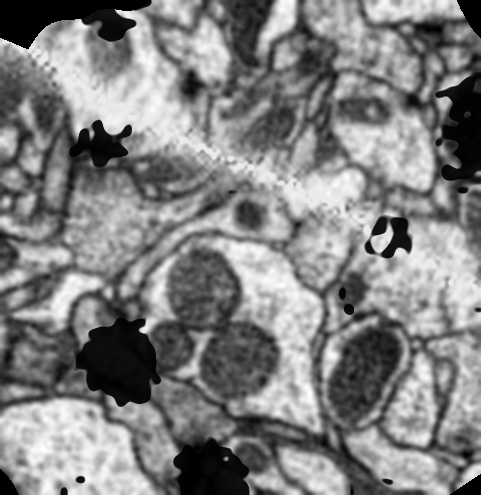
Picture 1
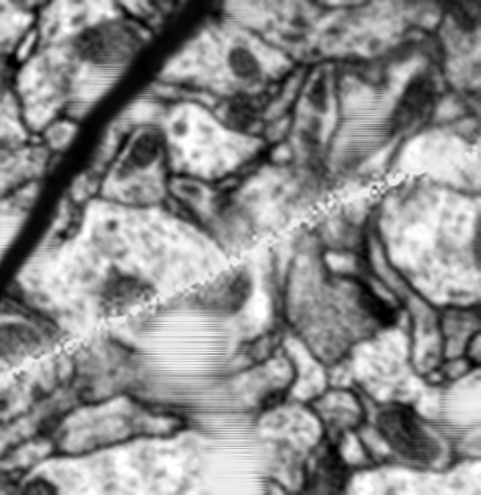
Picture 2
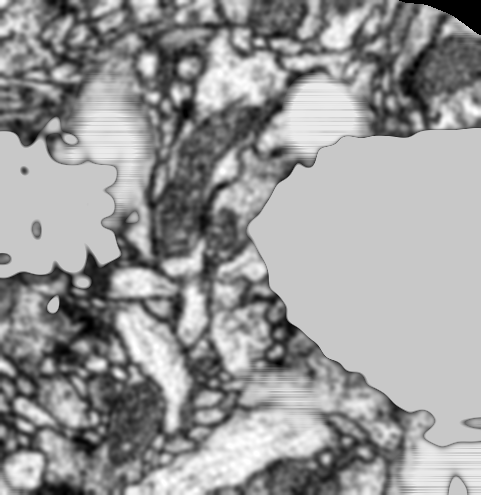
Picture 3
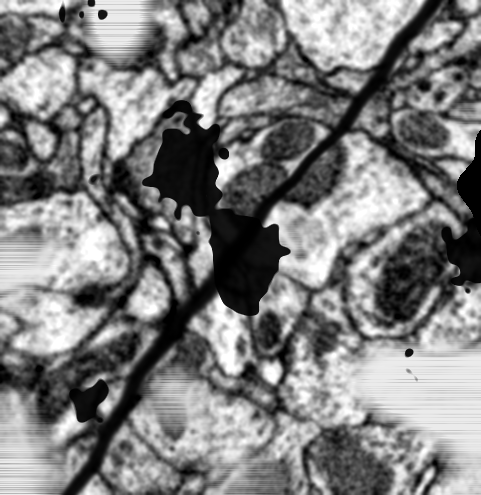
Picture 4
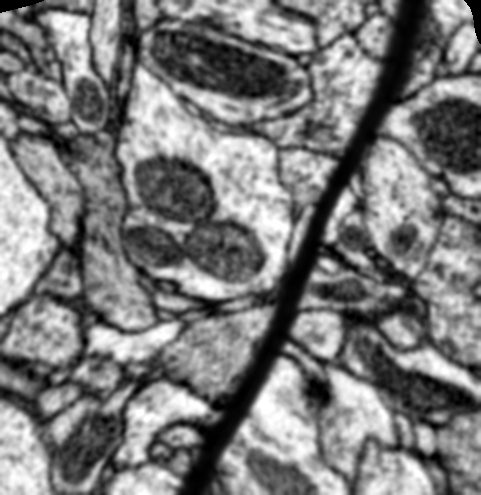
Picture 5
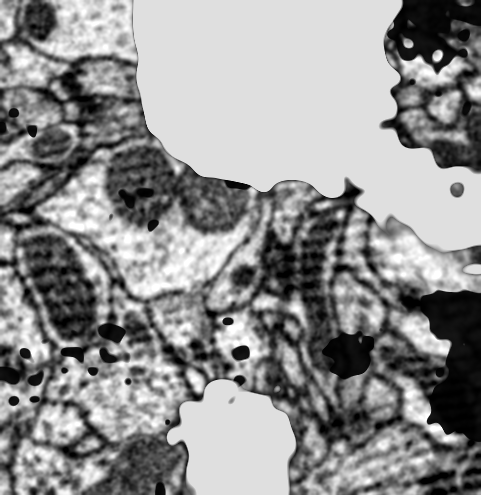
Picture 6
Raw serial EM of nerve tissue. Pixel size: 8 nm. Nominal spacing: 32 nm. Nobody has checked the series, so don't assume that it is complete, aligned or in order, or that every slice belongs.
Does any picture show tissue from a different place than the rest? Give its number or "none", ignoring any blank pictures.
3

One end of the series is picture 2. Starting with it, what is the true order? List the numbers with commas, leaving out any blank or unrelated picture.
2, 4, 5, 6, 1

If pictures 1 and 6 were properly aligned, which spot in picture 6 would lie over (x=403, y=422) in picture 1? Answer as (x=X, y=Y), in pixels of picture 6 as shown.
(x=1, y=291)

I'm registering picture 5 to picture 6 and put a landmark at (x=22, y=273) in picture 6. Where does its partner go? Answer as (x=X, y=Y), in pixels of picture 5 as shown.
(x=181, y=21)

